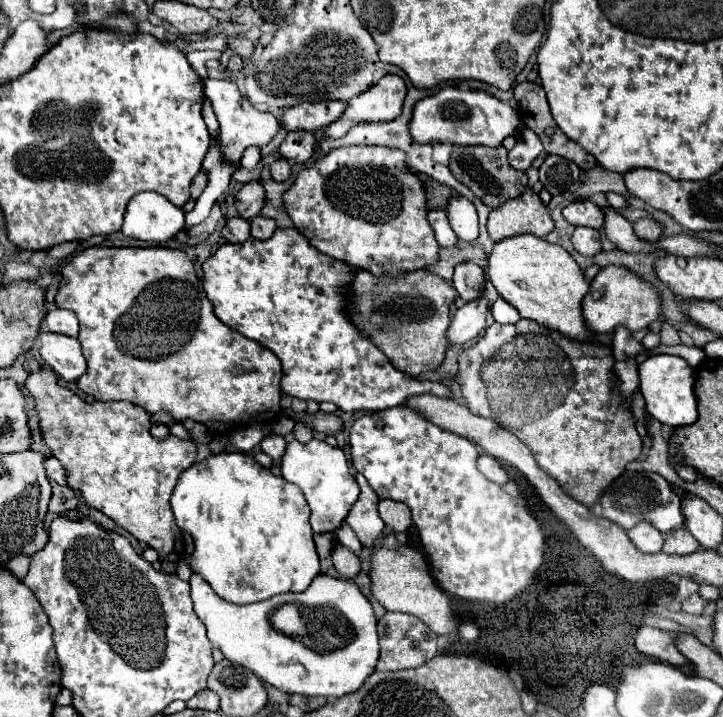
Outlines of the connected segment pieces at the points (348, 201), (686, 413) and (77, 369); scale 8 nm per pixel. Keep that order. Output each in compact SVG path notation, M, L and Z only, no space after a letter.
M355 146L347 154L331 150L327 156L315 160L309 168L301 170L293 186L283 192L283 204L295 228L319 252L345 262L353 268L367 270L373 276L401 276L407 272L423 270L439 260L439 244L433 228L427 222L427 196L423 182L405 162L403 150L387 146Z
M671 354L649 356L639 366L639 380L641 380L641 392L647 404L647 412L655 420L659 420L661 424L669 424L673 428L683 428L697 420L695 370L687 364L687 360Z
M41 332L41 358L65 380L77 380L85 370L85 358L81 354L81 344L77 338Z

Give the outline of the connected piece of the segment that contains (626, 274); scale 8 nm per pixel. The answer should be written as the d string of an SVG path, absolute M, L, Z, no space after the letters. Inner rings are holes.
M605 266L591 282L591 288L583 300L583 316L587 326L597 334L613 334L615 326L623 324L631 332L647 328L657 320L661 312L661 296L655 286L643 280L639 274L625 266Z

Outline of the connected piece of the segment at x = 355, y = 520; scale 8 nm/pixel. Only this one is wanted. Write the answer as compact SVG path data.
M355 474L355 480L361 488L361 494L353 504L353 508L349 510L349 516L345 518L345 522L355 530L363 546L373 546L373 542L379 536L383 536L383 526L385 526L377 512L379 496L375 494L375 490L371 490L369 482L361 474Z

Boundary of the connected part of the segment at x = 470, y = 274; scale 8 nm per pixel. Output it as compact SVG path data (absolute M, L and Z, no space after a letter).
M471 262L457 264L455 274L453 274L453 286L465 302L473 300L475 296L481 296L483 288L485 288L483 268L477 264L471 264Z

